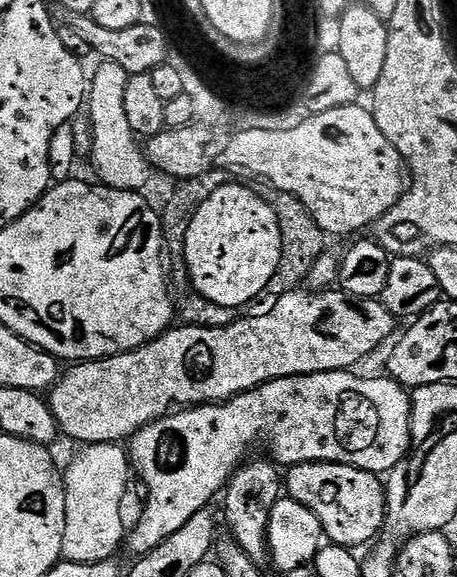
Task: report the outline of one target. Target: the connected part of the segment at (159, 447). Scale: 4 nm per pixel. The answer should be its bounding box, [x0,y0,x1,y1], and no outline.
[125,370,411,556]

